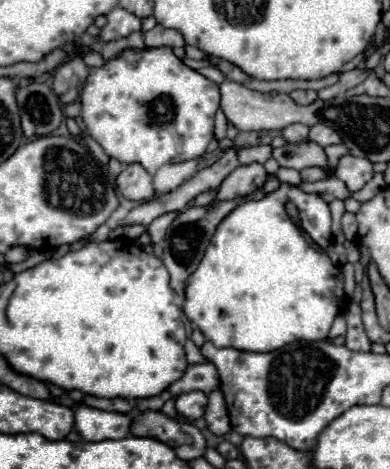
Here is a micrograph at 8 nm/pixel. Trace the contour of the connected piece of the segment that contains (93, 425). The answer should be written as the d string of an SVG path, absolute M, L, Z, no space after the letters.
M88 405L74 407L76 431L84 441L104 441L104 439L124 439L130 435L130 415L100 411Z

